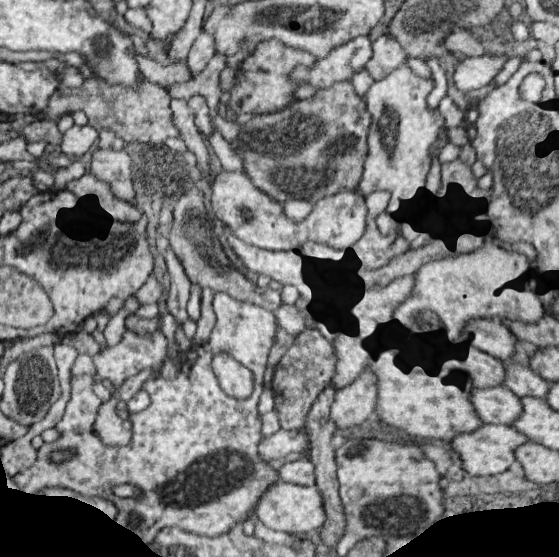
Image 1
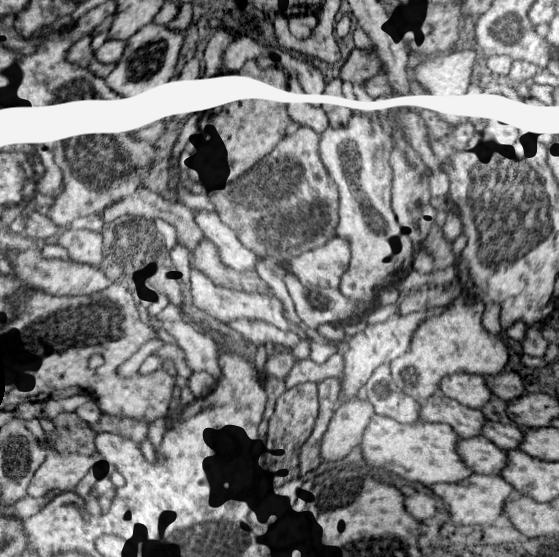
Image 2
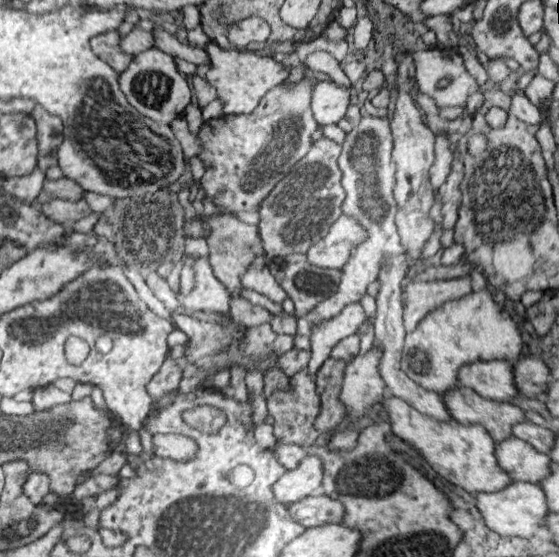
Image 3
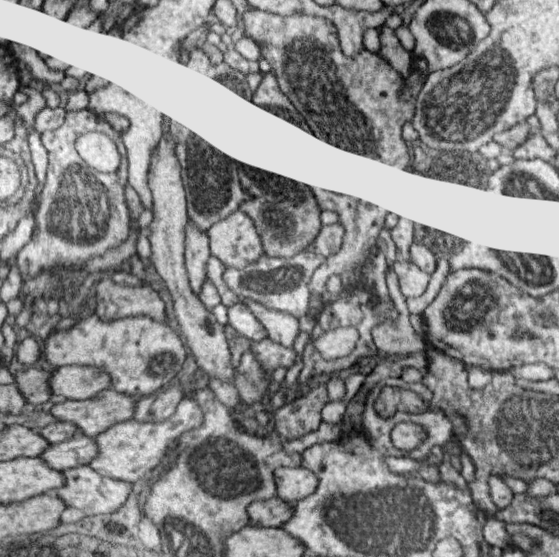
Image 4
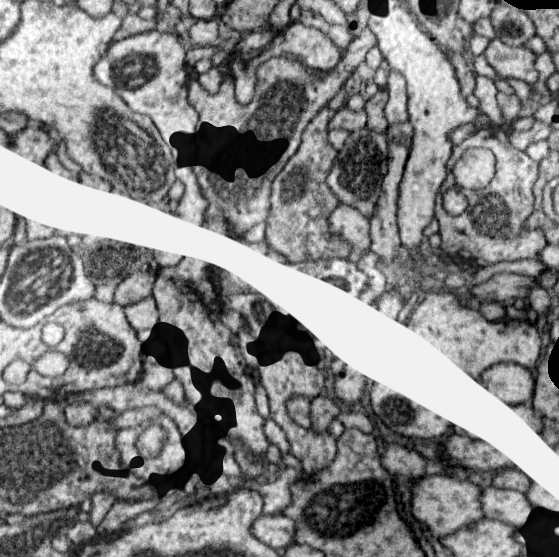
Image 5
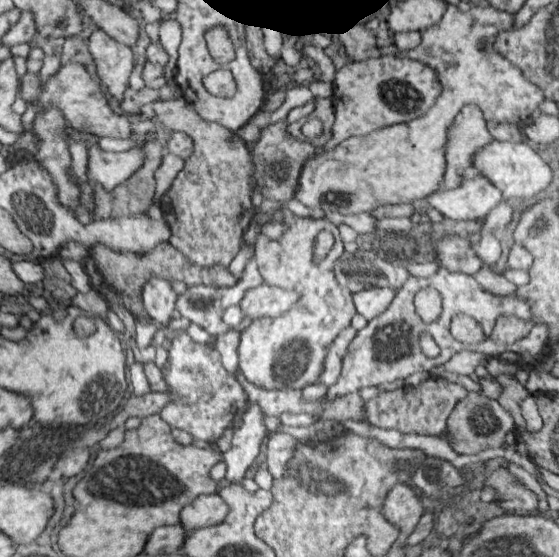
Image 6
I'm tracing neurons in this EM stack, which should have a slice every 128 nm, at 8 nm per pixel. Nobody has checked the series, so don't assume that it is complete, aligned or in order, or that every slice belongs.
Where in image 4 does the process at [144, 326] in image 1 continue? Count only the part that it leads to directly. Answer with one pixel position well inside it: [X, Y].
[474, 303]

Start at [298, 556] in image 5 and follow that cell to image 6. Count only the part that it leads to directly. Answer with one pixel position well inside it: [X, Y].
[168, 539]

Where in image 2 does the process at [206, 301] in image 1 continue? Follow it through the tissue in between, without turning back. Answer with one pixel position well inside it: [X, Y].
[201, 383]

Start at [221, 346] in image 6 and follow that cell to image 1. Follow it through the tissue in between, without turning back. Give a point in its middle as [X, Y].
[263, 84]

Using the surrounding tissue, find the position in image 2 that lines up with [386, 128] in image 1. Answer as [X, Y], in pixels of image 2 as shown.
[351, 184]

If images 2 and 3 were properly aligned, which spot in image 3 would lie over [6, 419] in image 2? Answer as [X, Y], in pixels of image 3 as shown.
[12, 412]

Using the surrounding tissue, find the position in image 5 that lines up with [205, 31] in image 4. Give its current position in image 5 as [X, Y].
[388, 81]

